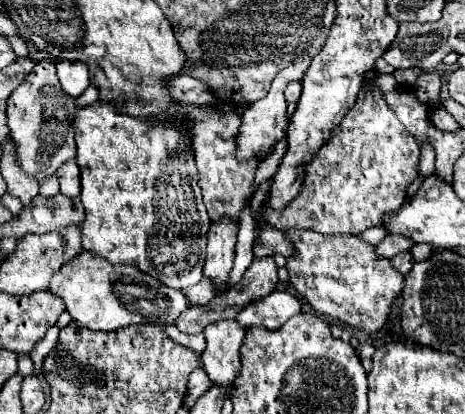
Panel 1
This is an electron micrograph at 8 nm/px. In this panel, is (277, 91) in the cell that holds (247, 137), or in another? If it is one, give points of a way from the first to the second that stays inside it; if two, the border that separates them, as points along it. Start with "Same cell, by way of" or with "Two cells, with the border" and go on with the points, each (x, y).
Same cell, by way of (264, 115)

